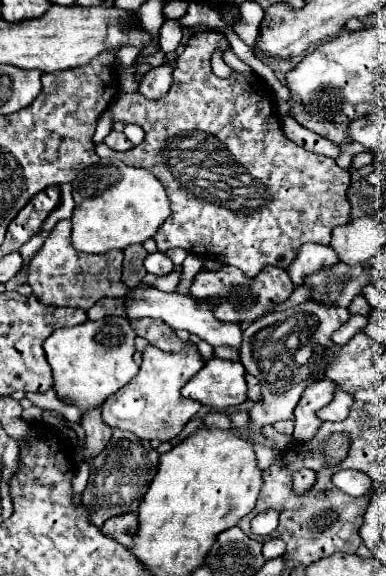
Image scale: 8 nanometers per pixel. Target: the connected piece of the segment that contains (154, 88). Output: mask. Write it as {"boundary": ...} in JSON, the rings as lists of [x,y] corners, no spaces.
{"boundary":[[[168,64],[160,68],[152,68],[140,82],[138,92],[146,96],[148,100],[158,100],[160,96],[168,94],[168,88],[172,84],[172,68]]]}

